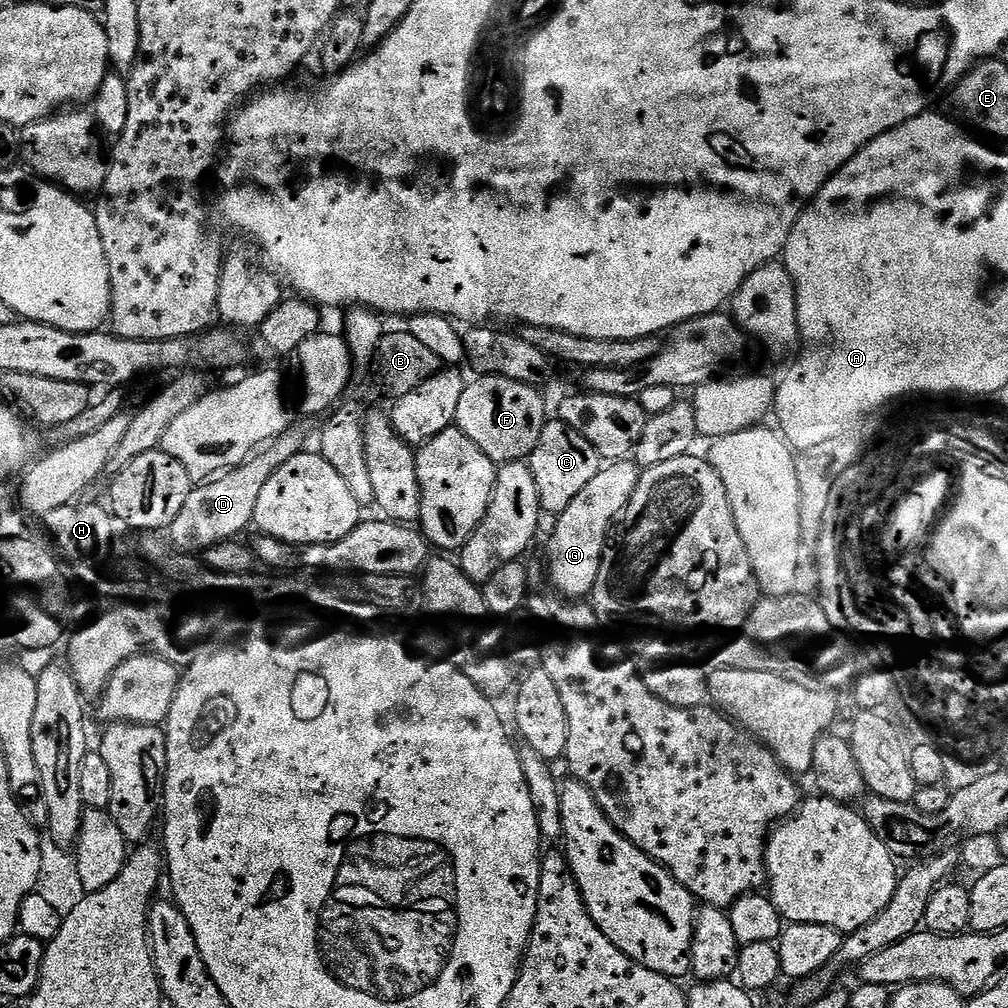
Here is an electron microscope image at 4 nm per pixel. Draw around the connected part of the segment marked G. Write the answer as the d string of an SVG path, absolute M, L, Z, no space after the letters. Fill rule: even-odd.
M628 458L605 463L600 472L594 474L594 479L574 498L574 502L570 502L570 506L566 506L566 510L562 510L555 517L556 525L553 526L552 537L548 540L548 576L552 579L551 587L559 595L565 598L591 597L598 582L598 570L602 566L604 546L610 539L614 525L619 521L620 513L630 502L638 486L641 471L640 465Z

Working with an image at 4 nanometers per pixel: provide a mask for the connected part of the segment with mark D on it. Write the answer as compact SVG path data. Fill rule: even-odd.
M289 427L287 432L277 436L267 446L261 447L251 458L236 468L230 468L219 476L197 483L182 505L178 518L174 518L170 535L179 551L189 554L204 554L209 548L224 540L235 540L254 521L254 510L258 506L258 494L262 494L262 486L270 482L270 474L278 470L290 458L305 451L304 436L296 429Z

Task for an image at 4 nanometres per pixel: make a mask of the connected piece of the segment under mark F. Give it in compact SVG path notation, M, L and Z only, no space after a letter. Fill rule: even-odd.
M477 375L472 379L476 380L469 379L462 390L455 427L460 428L462 434L466 434L466 438L470 438L470 442L474 442L474 446L478 446L478 450L482 450L482 454L486 454L486 458L490 458L497 466L527 461L534 446L538 444L538 434L542 434L546 423L541 389L501 376Z

